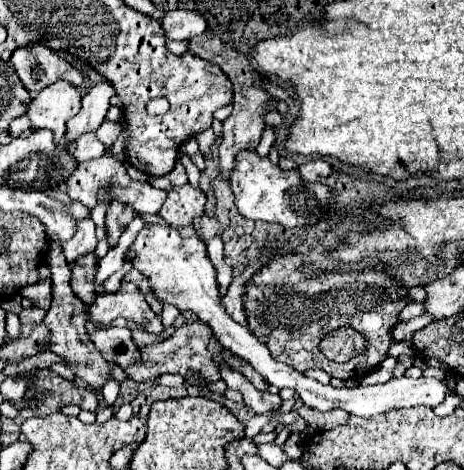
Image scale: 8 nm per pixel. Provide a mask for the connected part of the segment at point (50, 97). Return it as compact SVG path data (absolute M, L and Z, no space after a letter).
M57 81L43 89L29 105L27 115L35 129L53 131L53 143L59 145L67 121L81 109L81 95L67 81Z

